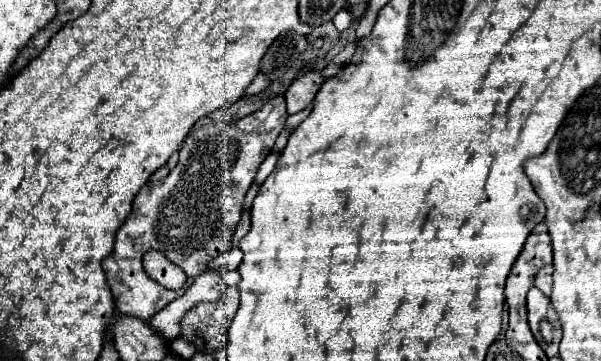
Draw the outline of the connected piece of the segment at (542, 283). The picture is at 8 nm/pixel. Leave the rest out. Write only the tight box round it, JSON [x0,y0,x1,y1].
[536,265,552,295]

